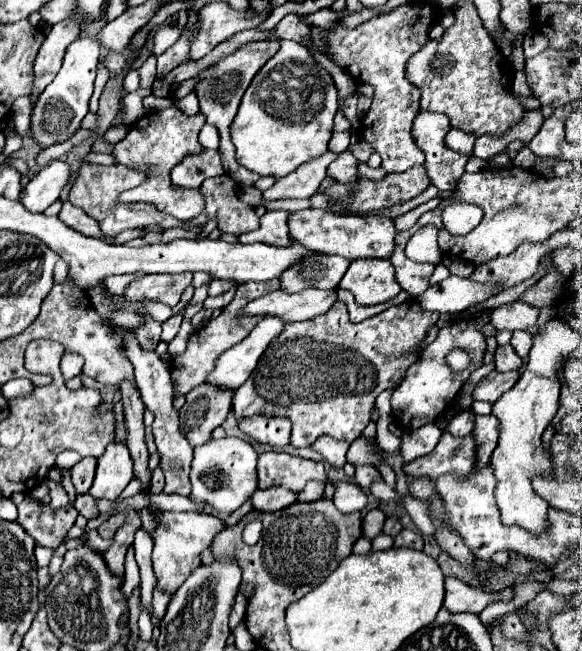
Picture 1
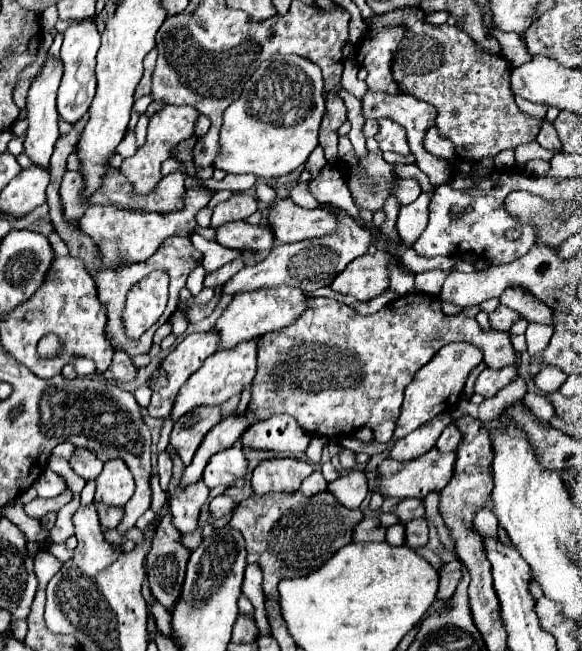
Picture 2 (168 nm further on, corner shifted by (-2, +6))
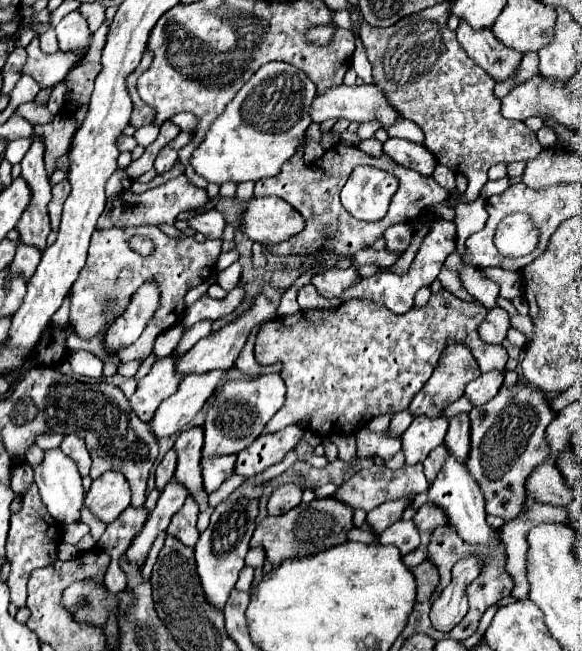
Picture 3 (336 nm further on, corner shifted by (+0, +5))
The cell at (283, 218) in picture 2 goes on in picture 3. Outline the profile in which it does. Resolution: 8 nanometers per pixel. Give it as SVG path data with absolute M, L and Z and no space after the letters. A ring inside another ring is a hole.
M253 197L241 215L239 229L263 245L281 243L303 229L303 217L279 197Z

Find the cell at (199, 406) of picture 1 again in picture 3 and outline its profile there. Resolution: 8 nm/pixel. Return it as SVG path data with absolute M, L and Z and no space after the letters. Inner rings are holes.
M193 427L185 433L181 433L175 441L177 451L177 469L175 469L175 479L179 479L179 483L183 483L189 491L189 495L197 501L199 509L205 511L207 505L207 493L203 489L203 481L201 481L201 449L203 449L203 429L201 427Z

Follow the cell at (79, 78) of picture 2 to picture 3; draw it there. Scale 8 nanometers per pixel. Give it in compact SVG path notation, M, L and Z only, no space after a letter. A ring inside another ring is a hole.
M73 11L61 19L61 23L55 27L59 47L61 51L75 51L81 47L87 47L91 43L91 33L87 27L85 17L79 11Z

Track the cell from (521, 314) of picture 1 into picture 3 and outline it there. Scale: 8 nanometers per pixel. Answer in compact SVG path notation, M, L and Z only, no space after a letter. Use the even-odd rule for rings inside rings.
M495 307L495 309L491 309L491 311L487 313L487 317L485 317L483 323L479 325L477 333L479 333L481 341L499 345L499 343L505 339L509 327L511 327L511 325L509 325L509 315L507 315L507 311L501 309L501 307Z

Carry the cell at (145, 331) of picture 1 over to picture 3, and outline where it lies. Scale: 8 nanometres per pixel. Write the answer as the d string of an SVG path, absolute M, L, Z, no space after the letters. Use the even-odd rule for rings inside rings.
M125 227L125 229L97 229L91 235L87 265L83 267L79 279L73 285L73 297L71 297L71 313L69 321L77 333L79 339L87 341L105 331L111 325L111 319L119 317L127 303L131 301L131 295L147 281L159 283L161 303L155 311L153 319L147 323L141 337L123 351L107 351L109 355L115 355L121 359L121 363L135 361L135 359L147 359L151 355L153 343L157 335L167 331L169 327L177 325L185 315L185 293L197 285L201 285L211 271L215 269L217 257L221 253L219 239L207 239L205 243L197 243L195 239L183 239L177 241L173 237L167 237L159 227ZM133 235L147 235L155 243L155 251L149 257L141 257L133 253L127 245L127 239Z

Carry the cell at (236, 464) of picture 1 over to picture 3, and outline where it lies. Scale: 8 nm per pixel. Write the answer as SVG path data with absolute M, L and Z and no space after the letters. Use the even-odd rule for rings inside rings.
M219 455L219 457L211 457L211 459L201 461L203 485L205 485L207 493L215 491L227 477L233 475L235 459L237 459L237 455Z

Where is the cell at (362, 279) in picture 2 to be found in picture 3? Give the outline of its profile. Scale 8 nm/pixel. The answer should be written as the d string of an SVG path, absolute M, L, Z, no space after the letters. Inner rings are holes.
M349 267L349 269L331 269L327 273L315 275L311 283L315 285L321 297L333 299L333 297L339 297L351 285L355 285L357 279L359 279L359 273L353 267Z

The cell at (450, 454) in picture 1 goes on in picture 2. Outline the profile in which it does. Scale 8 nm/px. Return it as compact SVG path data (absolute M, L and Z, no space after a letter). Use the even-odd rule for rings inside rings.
M431 448L427 454L415 458L415 460L393 460L387 458L379 464L379 482L377 482L377 490L383 496L393 496L393 498L423 498L427 492L431 490L443 490L449 484L449 478L453 476L453 462L455 462L457 454L449 452L449 454L441 454L437 448Z

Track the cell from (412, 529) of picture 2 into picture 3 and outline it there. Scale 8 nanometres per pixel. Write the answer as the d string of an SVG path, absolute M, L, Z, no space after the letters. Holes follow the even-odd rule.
M425 503L417 515L415 515L415 525L419 531L433 531L441 525L447 525L447 519L443 519L443 513L437 511L437 507L431 507L431 503Z

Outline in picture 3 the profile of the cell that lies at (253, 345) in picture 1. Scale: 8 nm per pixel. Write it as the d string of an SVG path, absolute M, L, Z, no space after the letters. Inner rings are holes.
M209 371L203 375L187 375L179 383L179 389L157 407L153 419L149 421L151 433L161 439L181 431L207 403L225 373L227 371Z

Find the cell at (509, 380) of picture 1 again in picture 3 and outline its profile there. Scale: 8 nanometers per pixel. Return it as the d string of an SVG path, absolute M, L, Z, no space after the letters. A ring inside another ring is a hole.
M491 371L483 373L475 381L471 381L465 389L465 397L471 401L471 405L483 405L489 399L493 399L503 385L503 373L501 371Z

